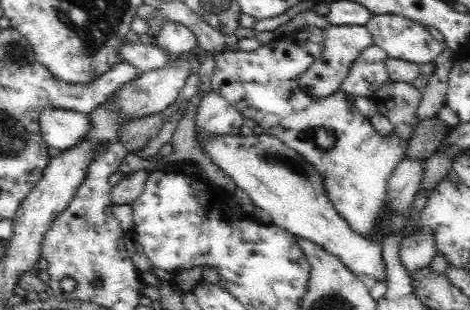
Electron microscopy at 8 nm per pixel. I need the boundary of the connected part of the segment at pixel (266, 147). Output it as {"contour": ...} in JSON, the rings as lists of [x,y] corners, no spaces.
{"contour":[[[263,132],[259,136],[208,139],[203,151],[249,195],[255,208],[270,215],[274,225],[287,229],[299,239],[319,245],[366,283],[387,283],[388,267],[382,255],[382,244],[352,230],[328,198],[323,175],[292,146]]]}

